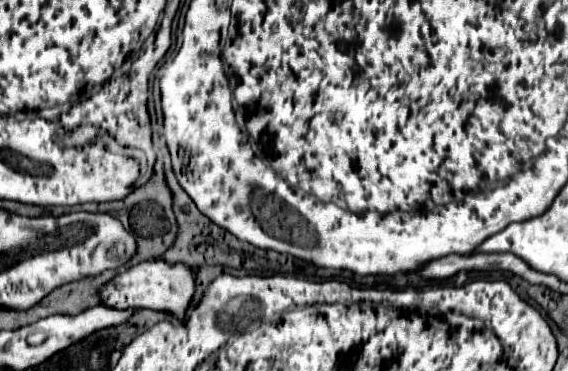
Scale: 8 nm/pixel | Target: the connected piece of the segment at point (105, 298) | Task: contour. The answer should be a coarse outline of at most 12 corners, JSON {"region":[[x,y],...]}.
{"region":[[150,260],[102,288],[110,308],[170,312],[180,322],[194,270]]}

